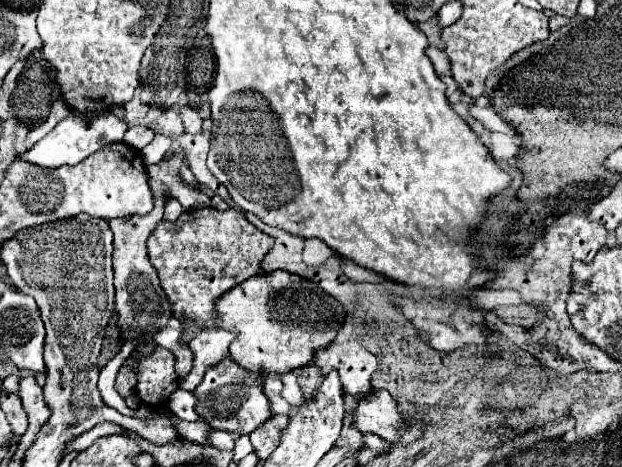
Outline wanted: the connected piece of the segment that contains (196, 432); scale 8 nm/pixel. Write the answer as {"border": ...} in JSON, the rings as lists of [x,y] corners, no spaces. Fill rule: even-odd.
{"border":[[[167,410],[167,418],[173,422],[173,426],[175,426],[175,430],[177,430],[177,434],[179,434],[181,438],[195,440],[195,442],[207,442],[207,432],[209,432],[211,428],[209,428],[205,422],[201,422],[201,420],[188,422],[177,418],[175,414],[169,416],[169,410]]]}

